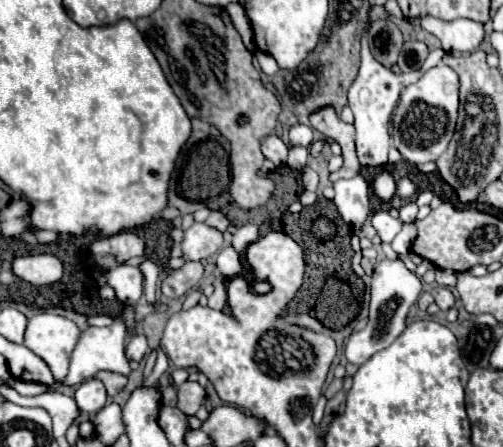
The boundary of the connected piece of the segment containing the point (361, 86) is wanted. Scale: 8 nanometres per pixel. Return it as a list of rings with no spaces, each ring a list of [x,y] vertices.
[[[367,36],[361,44],[361,70],[355,80],[355,84],[349,90],[349,106],[355,114],[355,130],[357,130],[357,158],[361,166],[385,166],[387,164],[387,152],[389,152],[389,118],[393,114],[393,108],[397,106],[399,94],[405,86],[415,82],[409,78],[409,74],[393,74],[389,68],[383,68],[377,60],[373,60],[367,44]]]

